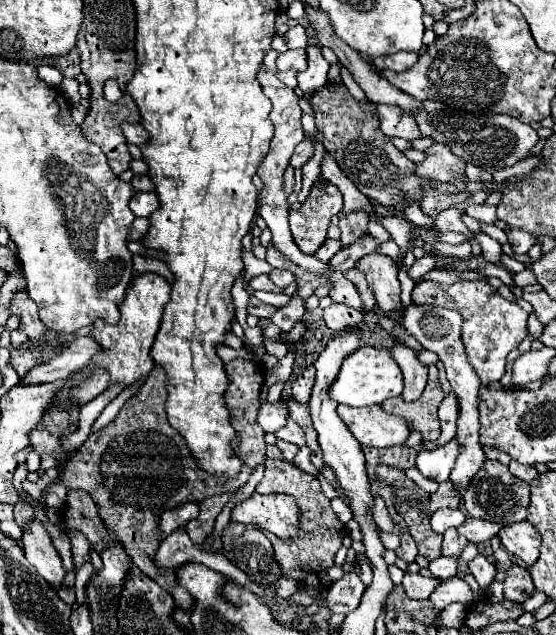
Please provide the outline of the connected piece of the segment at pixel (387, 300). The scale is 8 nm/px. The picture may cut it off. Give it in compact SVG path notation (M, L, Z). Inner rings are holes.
M370 253L362 259L358 259L356 269L362 271L366 275L368 287L374 293L376 299L376 307L392 317L398 325L402 325L402 301L400 301L400 281L398 281L398 269L394 259L378 255L378 253Z

